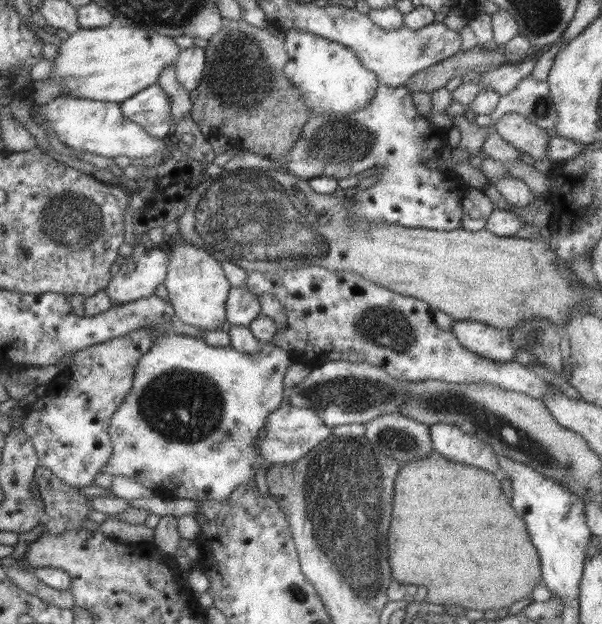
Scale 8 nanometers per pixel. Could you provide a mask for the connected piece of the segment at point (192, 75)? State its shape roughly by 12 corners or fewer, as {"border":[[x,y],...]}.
{"border":[[204,49],[179,50],[176,80],[184,90],[198,86],[205,65]]}

